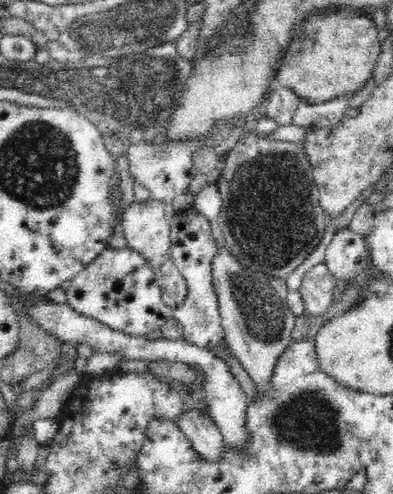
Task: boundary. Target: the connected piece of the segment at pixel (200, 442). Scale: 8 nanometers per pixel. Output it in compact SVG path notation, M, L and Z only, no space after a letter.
M186 411L177 420L177 425L189 438L191 449L204 461L217 463L223 459L225 442L211 415L202 411Z

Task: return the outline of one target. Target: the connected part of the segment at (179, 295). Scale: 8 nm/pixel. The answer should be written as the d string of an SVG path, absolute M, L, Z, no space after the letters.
M151 197L147 201L135 200L121 218L126 248L138 252L150 264L154 278L161 287L162 299L170 307L180 307L187 296L187 282L174 265L171 254L171 223L175 214L172 203L158 202Z

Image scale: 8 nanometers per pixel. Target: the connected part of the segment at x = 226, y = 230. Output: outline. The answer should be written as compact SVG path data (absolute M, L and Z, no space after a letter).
M256 130L245 133L227 154L226 165L216 185L222 197L222 210L218 216L220 230L226 238L228 250L238 258L244 268L252 268L257 276L266 277L264 274L270 274L286 279L316 252L326 232L329 215L319 203L313 168L302 145L284 139L258 136Z

